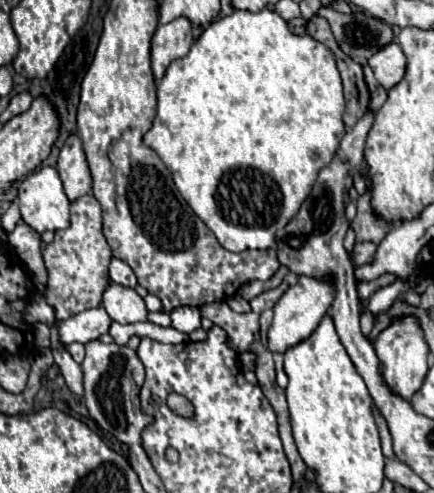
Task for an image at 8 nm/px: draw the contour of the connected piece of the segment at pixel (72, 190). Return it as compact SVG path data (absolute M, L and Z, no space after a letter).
M70 134L60 150L58 156L58 174L62 178L66 196L70 200L76 200L92 190L92 176L88 170L88 162L82 150L82 142L76 134Z

